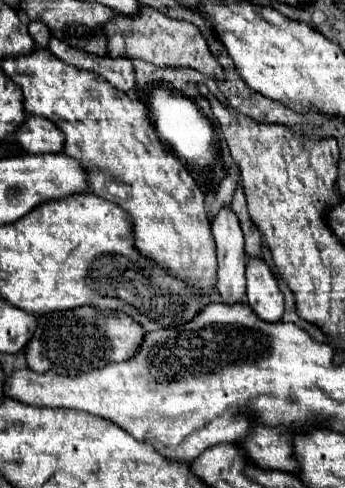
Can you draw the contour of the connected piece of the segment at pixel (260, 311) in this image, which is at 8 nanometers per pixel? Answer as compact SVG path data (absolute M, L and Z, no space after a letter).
M259 258L247 262L247 304L265 322L279 322L283 316L283 294L275 274Z

